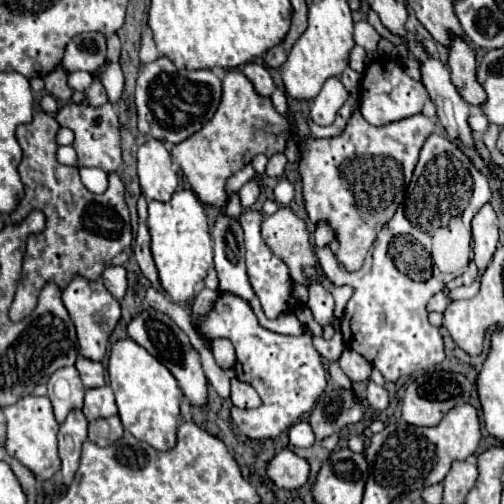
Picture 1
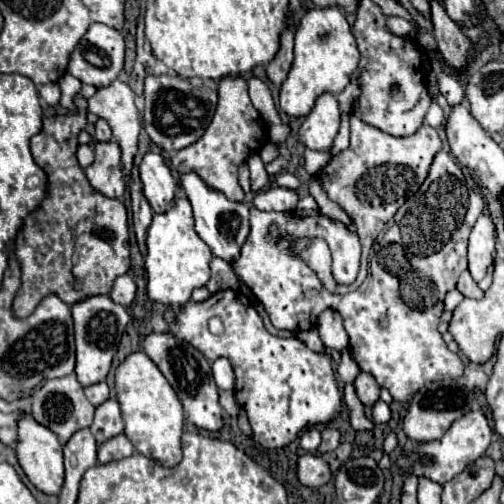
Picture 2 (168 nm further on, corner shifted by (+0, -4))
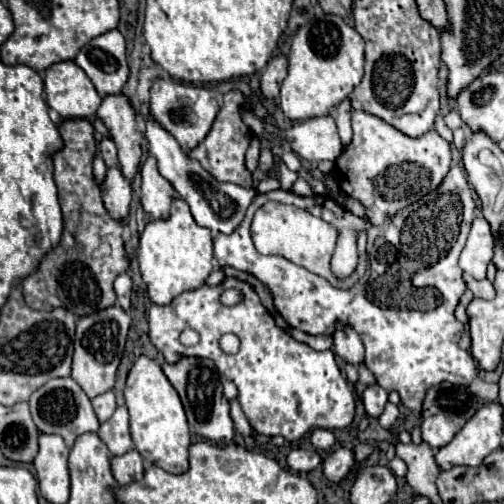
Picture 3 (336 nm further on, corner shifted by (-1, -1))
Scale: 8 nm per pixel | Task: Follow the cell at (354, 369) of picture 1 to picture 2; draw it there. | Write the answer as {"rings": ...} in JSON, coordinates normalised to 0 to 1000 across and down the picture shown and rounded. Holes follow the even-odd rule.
{"rings":[[[712,738],[708,754],[704,754],[704,770],[708,770],[708,786],[720,798],[720,806],[740,806],[752,794],[752,774],[756,770],[736,742]]]}

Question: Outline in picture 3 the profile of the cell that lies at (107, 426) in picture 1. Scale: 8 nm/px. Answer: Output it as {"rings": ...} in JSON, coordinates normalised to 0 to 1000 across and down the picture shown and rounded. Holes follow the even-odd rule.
{"rings":[[[258,891],[246,903],[218,907],[218,923],[222,923],[226,950],[238,962],[242,958],[262,958],[266,950],[282,950],[286,915],[282,915],[282,907],[278,907],[278,899],[270,891]]]}

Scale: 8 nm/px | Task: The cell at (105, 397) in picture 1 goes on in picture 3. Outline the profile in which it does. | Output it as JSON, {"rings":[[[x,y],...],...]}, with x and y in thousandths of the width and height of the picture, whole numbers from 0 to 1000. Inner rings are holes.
{"rings":[[[230,808],[226,823],[198,843],[194,867],[218,891],[222,903],[242,903],[262,891],[262,871],[254,855],[254,812]]]}

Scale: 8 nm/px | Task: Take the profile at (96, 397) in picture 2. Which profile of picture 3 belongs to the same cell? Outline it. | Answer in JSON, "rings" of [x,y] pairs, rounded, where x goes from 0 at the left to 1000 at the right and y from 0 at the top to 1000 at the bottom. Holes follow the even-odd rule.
{"rings":[[[210,776],[210,780],[198,780],[183,792],[183,804],[187,804],[187,815],[202,835],[210,835],[222,819],[226,819],[226,808],[230,808],[230,796],[226,796],[226,780],[222,776]]]}

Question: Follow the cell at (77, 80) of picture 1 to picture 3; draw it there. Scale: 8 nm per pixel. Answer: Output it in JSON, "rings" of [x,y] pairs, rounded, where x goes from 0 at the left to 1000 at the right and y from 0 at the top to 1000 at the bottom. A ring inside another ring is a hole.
{"rings":[[[147,121],[109,125],[91,141],[87,181],[95,212],[115,220],[127,236],[183,232],[202,192],[194,196],[194,181],[171,145],[147,129]]]}

